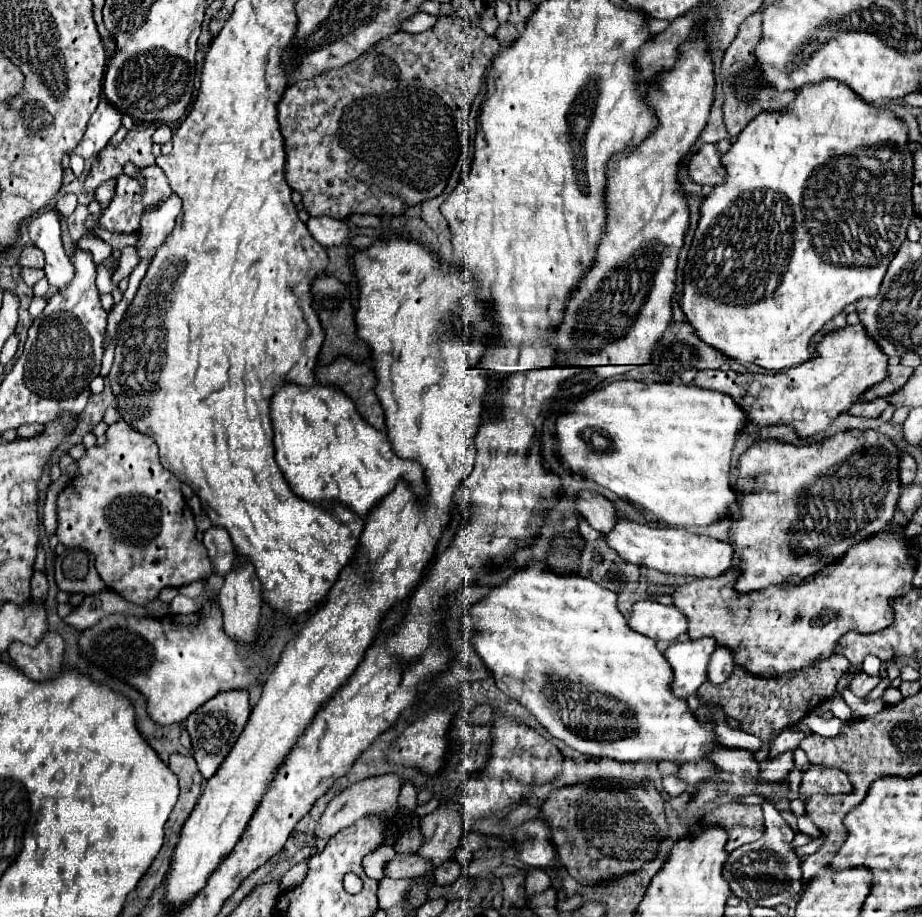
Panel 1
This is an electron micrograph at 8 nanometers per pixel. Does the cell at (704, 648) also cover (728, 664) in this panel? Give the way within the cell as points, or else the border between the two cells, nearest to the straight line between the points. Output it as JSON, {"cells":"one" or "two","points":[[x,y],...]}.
{"cells":"two","points":[[707,681],[708,664],[710,663],[711,657],[714,655],[714,652],[716,651],[716,648],[718,648],[719,645]]}

